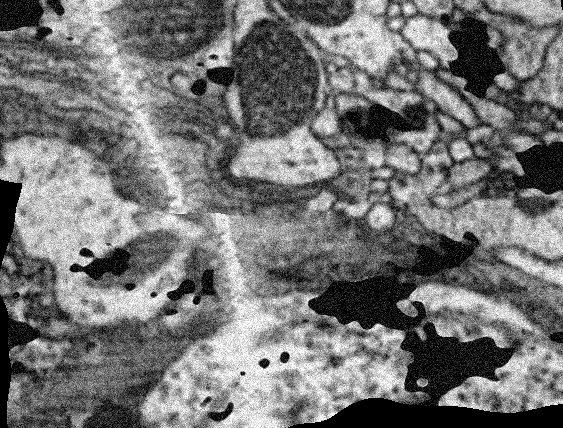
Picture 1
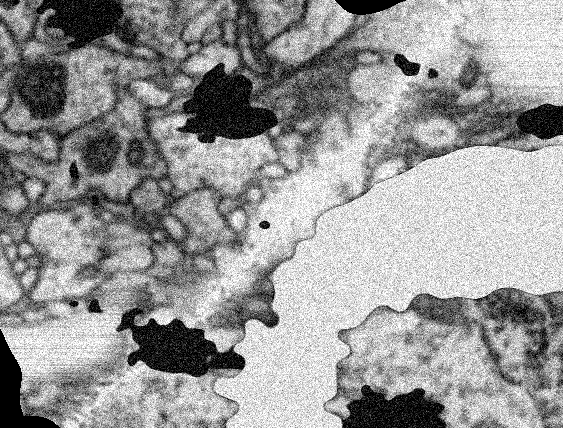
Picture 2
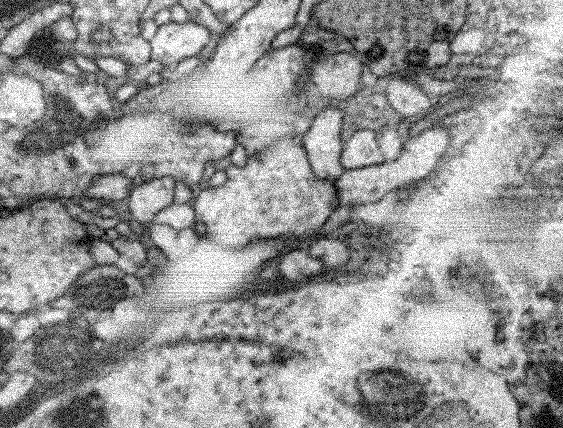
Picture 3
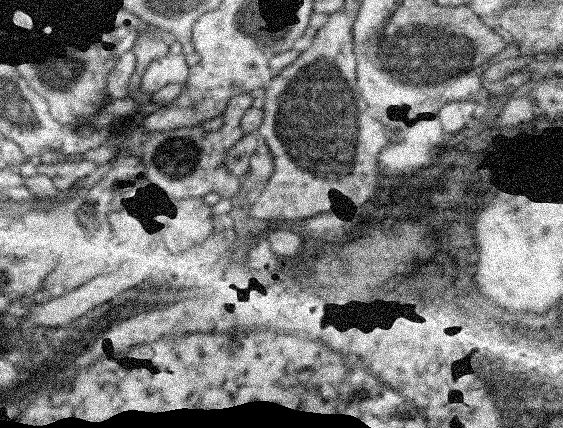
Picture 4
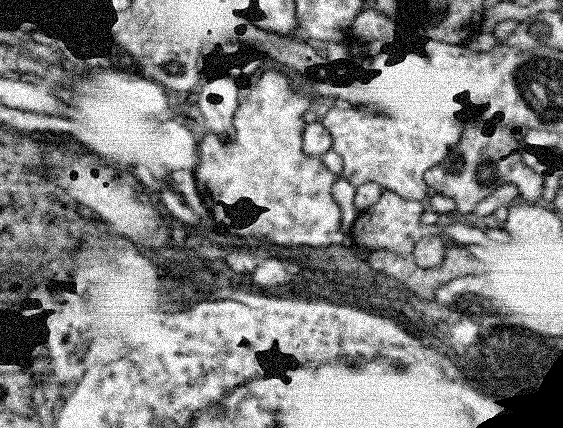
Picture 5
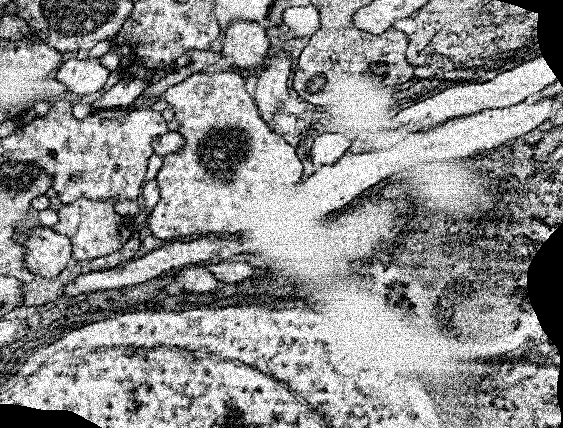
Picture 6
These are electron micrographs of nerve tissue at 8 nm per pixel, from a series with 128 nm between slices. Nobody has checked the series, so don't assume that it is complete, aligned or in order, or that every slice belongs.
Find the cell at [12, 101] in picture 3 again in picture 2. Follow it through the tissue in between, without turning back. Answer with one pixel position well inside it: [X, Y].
[88, 76]

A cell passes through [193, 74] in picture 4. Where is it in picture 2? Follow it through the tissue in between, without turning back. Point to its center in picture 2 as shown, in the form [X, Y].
[273, 16]

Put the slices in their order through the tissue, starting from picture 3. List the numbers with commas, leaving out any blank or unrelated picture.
3, 2, 5, 6, 4, 1

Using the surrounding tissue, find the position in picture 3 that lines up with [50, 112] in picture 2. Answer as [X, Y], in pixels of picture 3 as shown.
[4, 112]

